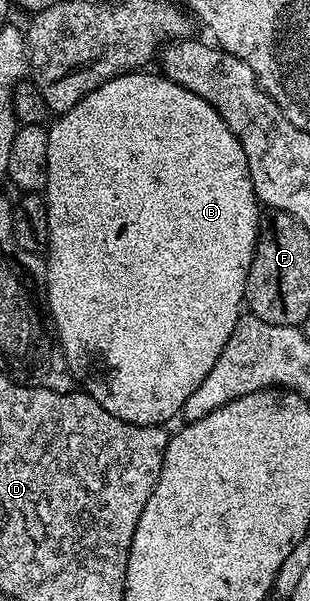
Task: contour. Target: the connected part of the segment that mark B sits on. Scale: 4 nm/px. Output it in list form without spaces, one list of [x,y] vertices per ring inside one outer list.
[[[129,73],[126,75],[115,75],[113,79],[107,79],[98,89],[94,89],[78,105],[74,105],[70,110],[55,116],[56,124],[47,128],[48,133],[48,185],[46,188],[46,202],[48,204],[48,249],[46,252],[46,294],[48,296],[48,311],[52,319],[56,322],[56,338],[60,341],[60,347],[64,351],[64,356],[68,362],[68,367],[72,371],[73,380],[90,396],[106,413],[118,417],[127,423],[133,423],[139,427],[154,427],[167,424],[167,419],[172,419],[175,415],[179,416],[186,405],[186,397],[206,381],[206,373],[214,369],[214,361],[226,349],[226,341],[230,333],[234,333],[234,325],[238,325],[242,314],[242,308],[245,306],[244,290],[248,280],[248,270],[252,264],[252,254],[256,252],[256,236],[259,232],[262,222],[262,207],[254,193],[254,185],[250,177],[250,169],[246,161],[246,153],[234,137],[234,133],[226,125],[226,121],[217,113],[215,107],[211,107],[198,93],[190,93],[182,85],[164,78],[163,74],[144,75],[148,73]]]

